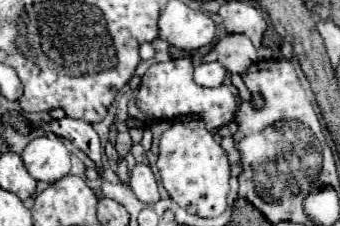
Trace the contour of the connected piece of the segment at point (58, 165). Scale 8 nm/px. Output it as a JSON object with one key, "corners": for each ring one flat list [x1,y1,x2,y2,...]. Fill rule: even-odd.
{"corners":[[37,137,21,153,25,169,37,181,55,183,71,171,69,151,59,137]]}

